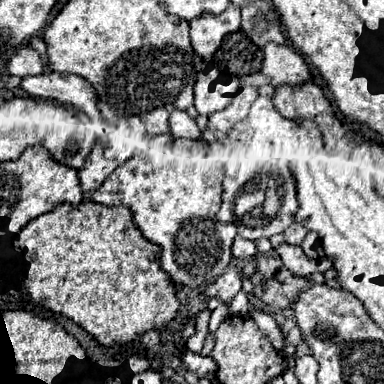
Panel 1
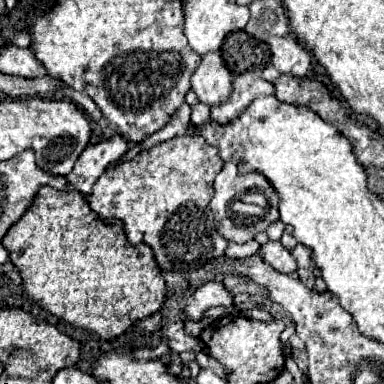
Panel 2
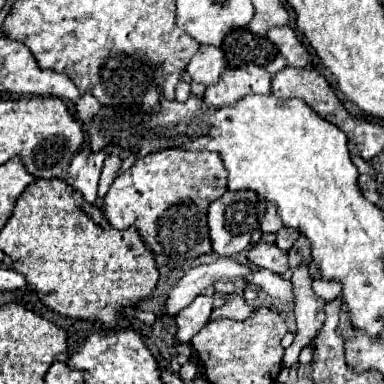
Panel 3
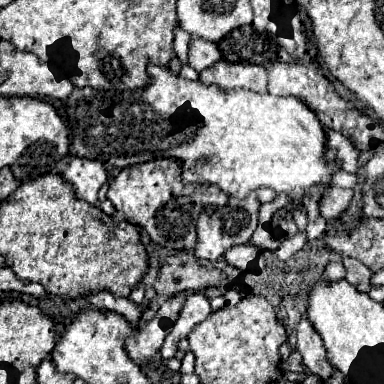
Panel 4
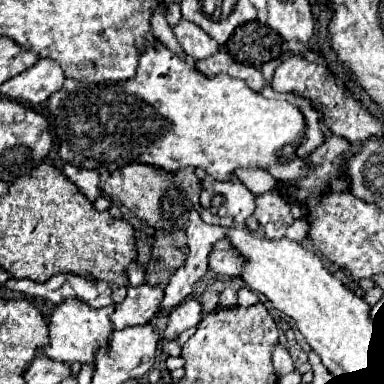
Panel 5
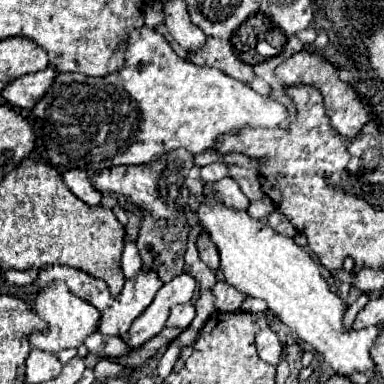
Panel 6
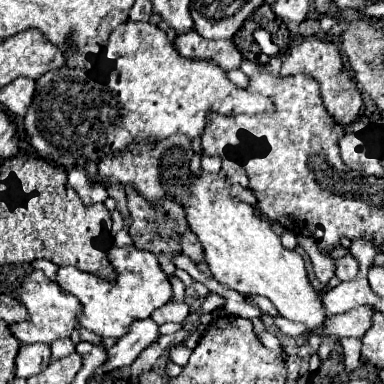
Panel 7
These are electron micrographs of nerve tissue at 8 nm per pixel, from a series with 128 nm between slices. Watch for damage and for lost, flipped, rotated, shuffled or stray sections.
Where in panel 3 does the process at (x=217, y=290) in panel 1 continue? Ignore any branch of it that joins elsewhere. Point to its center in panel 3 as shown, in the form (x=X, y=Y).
(x=189, y=322)

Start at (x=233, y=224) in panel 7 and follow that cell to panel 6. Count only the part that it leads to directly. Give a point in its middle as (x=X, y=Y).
(x=256, y=260)

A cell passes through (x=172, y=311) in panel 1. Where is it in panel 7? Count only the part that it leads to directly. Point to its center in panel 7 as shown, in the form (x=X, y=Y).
(x=28, y=215)

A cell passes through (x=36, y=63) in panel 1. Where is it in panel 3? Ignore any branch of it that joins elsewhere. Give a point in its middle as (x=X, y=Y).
(x=8, y=64)

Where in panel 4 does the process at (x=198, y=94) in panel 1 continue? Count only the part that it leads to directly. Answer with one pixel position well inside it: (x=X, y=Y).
(x=203, y=54)

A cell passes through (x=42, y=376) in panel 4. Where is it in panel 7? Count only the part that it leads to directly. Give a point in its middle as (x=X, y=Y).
(x=32, y=359)

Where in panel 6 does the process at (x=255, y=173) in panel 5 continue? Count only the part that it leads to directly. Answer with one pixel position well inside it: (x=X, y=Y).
(x=210, y=173)

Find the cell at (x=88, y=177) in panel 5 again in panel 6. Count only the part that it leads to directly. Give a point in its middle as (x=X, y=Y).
(x=78, y=181)

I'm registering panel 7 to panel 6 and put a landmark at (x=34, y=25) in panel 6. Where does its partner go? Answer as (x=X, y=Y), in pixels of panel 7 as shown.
(x=34, y=25)

